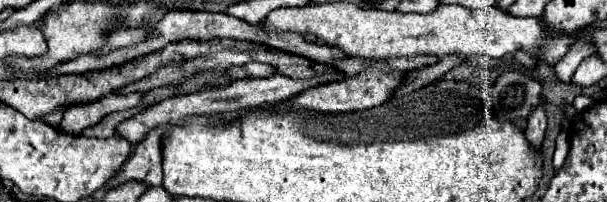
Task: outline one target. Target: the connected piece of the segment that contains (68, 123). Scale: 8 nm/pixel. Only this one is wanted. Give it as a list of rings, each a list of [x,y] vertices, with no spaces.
[[[130,94],[130,96],[104,96],[104,100],[96,100],[96,104],[80,104],[66,110],[60,128],[70,134],[80,134],[84,128],[94,126],[100,122],[106,114],[114,110],[128,110],[138,106],[142,100],[142,94]]]

